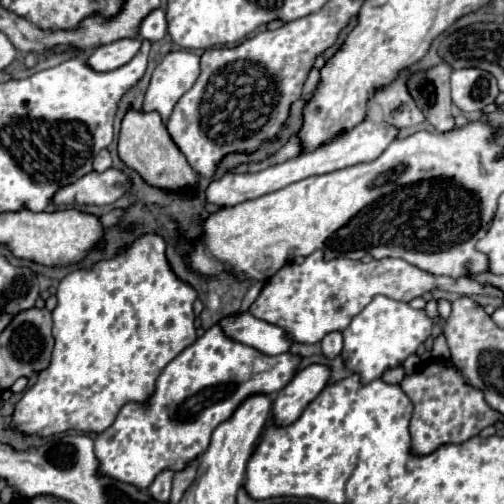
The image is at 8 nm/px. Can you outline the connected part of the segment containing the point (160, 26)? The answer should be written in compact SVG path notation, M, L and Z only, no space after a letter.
M156 8L138 26L138 36L142 36L144 40L150 40L150 42L158 42L164 38L164 34L166 34L166 14L164 14L164 10Z

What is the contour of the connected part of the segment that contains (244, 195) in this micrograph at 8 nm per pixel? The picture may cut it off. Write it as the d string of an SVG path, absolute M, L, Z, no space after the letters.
M364 120L358 126L354 126L352 130L348 130L346 134L318 146L316 150L302 152L300 156L286 160L284 164L276 164L276 166L270 166L270 168L254 172L254 174L226 174L224 178L210 182L210 186L206 190L206 198L208 198L208 202L218 204L218 206L236 206L240 202L254 200L254 198L260 198L264 194L276 192L280 188L286 188L288 184L294 184L294 182L304 180L308 176L328 174L328 172L334 172L334 170L340 170L340 168L346 168L346 166L376 160L396 136L398 136L398 130L394 126L390 126L386 122Z

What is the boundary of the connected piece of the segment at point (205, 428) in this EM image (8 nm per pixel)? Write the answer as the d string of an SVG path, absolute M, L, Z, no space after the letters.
M220 324L208 328L200 338L196 338L188 348L184 348L158 376L156 388L150 400L144 402L128 402L120 410L118 418L106 432L96 434L96 458L98 458L98 474L122 480L126 484L134 484L136 488L146 490L154 478L164 472L180 472L192 460L198 460L210 446L210 436L218 424L226 422L234 410L242 404L242 400L254 394L276 394L280 392L296 374L300 366L300 356L292 352L284 352L278 356L268 356L240 344L224 334Z

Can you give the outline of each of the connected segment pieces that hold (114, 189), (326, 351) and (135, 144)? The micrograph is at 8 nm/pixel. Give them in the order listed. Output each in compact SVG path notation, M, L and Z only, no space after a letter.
M108 168L106 172L90 172L78 178L74 184L66 184L54 194L50 200L54 206L68 206L68 204L112 204L116 202L126 190L130 188L128 176L116 168Z
M332 332L326 334L322 340L322 354L326 358L336 358L342 352L342 334L340 332Z
M132 108L126 112L118 140L118 156L128 168L136 170L144 178L144 182L154 188L180 194L182 188L188 186L194 190L198 184L196 172L190 168L184 154L172 142L158 112L136 112Z

